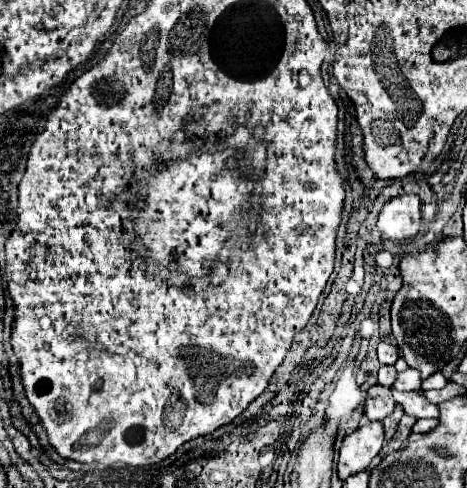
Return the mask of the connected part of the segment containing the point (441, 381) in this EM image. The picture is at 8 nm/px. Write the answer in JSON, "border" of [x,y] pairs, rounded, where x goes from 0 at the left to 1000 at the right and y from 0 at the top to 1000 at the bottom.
{"border":[[[936,760],[931,768],[923,768],[914,781],[906,781],[906,801],[919,801],[919,797],[949,797],[957,789],[957,777],[949,773],[944,760]]]}

